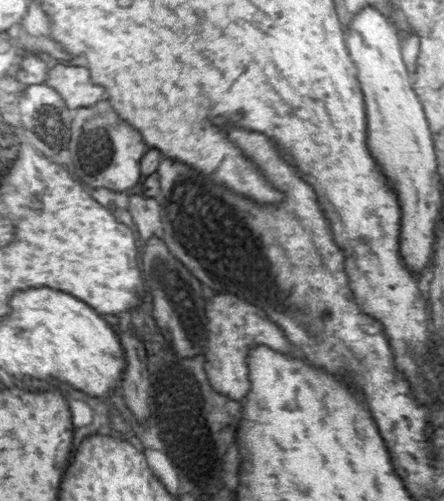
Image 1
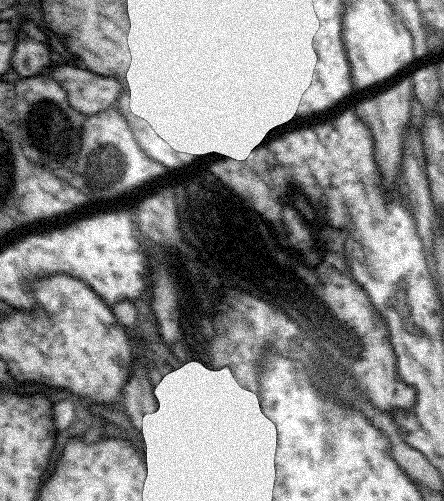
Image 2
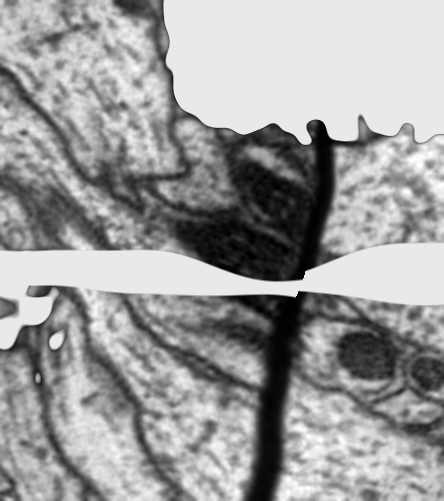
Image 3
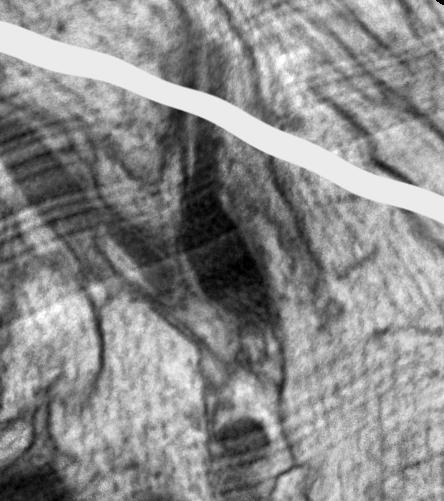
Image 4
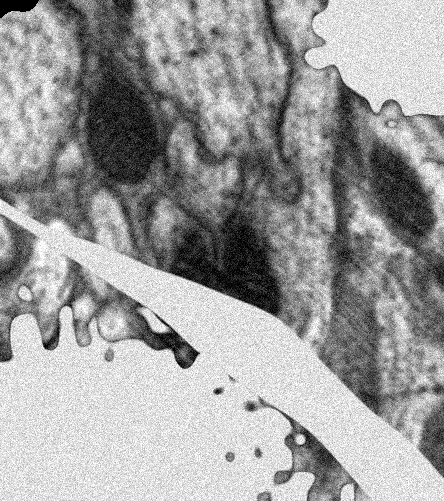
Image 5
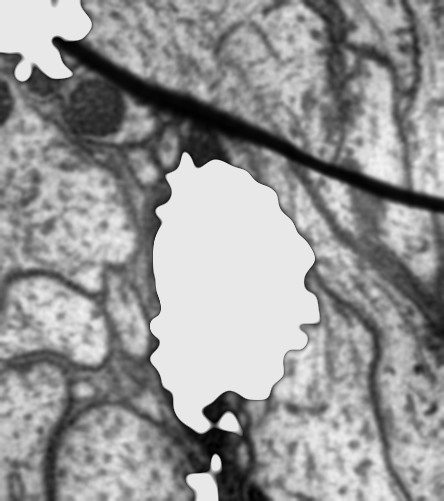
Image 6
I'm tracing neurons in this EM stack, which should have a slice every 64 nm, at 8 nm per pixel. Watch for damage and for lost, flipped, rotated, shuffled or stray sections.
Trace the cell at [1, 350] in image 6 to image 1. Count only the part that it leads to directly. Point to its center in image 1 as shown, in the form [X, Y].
[51, 333]

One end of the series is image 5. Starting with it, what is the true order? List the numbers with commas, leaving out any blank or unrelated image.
5, 6, 3, 1, 4, 2

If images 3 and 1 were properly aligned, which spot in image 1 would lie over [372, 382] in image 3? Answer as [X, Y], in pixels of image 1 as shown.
[94, 120]

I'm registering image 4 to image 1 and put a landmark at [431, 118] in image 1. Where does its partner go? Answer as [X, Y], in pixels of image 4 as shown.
[437, 124]

